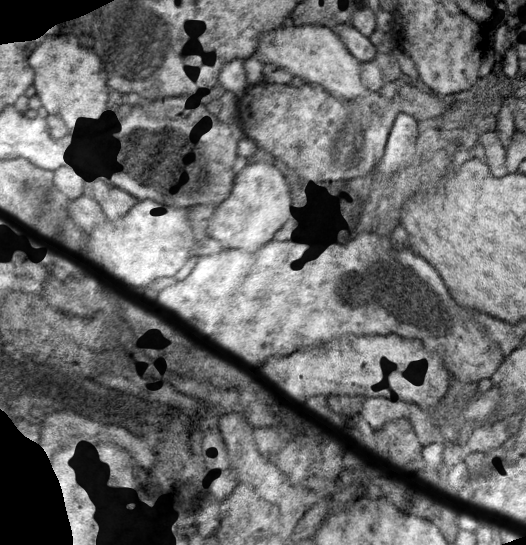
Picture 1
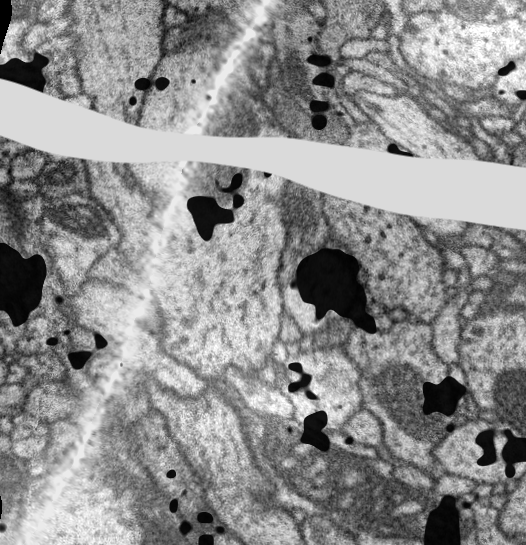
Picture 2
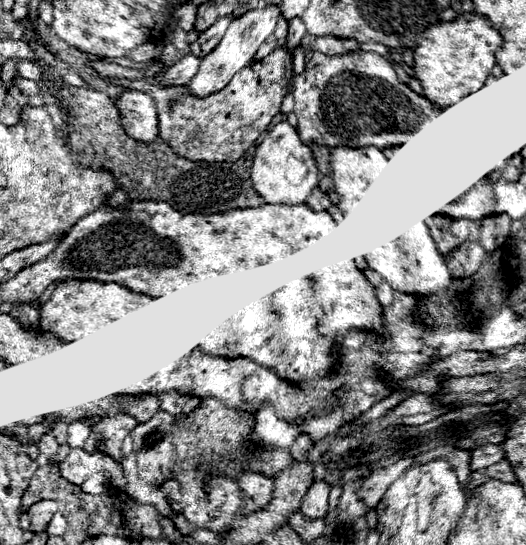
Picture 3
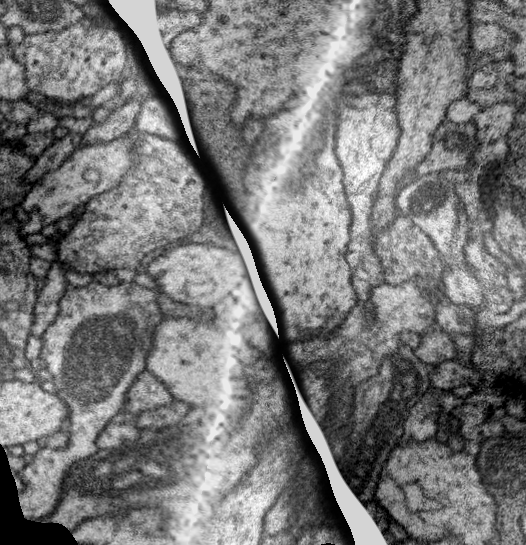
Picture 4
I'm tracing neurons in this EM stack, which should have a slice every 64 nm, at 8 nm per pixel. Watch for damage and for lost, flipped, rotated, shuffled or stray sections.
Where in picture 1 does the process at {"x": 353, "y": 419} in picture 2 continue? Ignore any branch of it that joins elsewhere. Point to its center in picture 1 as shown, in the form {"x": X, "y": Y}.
{"x": 112, "y": 202}

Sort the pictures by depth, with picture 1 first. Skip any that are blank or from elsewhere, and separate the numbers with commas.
1, 3, 4, 2

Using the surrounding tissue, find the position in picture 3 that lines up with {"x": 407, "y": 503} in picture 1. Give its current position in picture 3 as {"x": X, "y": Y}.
{"x": 115, "y": 523}

